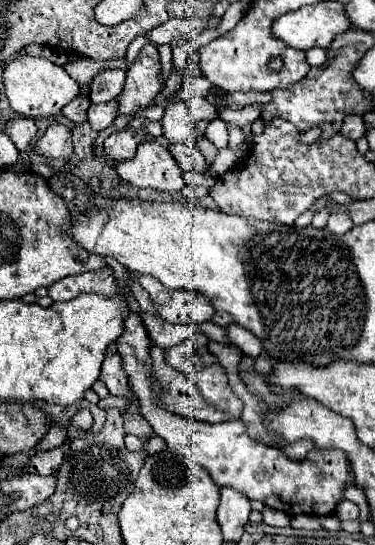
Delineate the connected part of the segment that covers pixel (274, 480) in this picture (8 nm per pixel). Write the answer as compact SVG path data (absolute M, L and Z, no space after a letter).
M129 314L125 320L125 332L117 340L117 352L123 362L123 370L129 378L129 388L139 400L141 414L153 426L155 434L161 436L169 450L183 454L203 466L217 486L233 486L245 492L251 500L261 500L273 510L281 510L289 516L311 514L329 516L335 512L337 504L343 500L345 486L355 486L355 474L351 470L349 458L341 450L311 450L305 460L291 460L281 448L273 448L253 440L241 420L229 420L221 424L207 424L193 418L175 414L159 404L159 384L153 376L153 364L149 358L151 340L137 314Z

